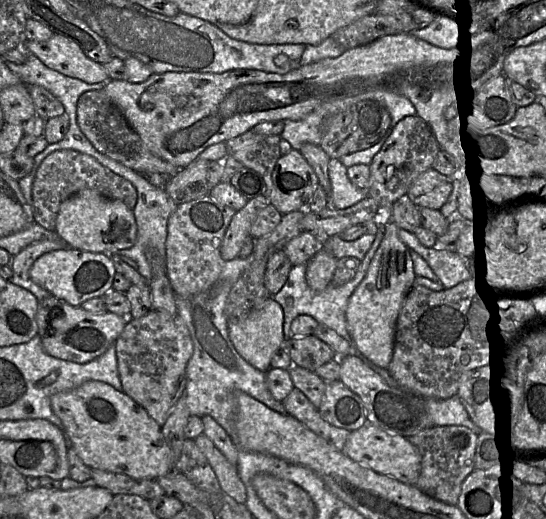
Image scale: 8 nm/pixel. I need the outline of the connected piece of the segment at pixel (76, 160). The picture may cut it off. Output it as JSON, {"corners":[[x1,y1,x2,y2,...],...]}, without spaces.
{"corners":[[72,149,57,150,50,153,36,171,32,185,34,222,55,231,61,203,84,189,92,189,107,198,119,200,132,211,138,199,137,191,131,182,112,172,95,158]]}

